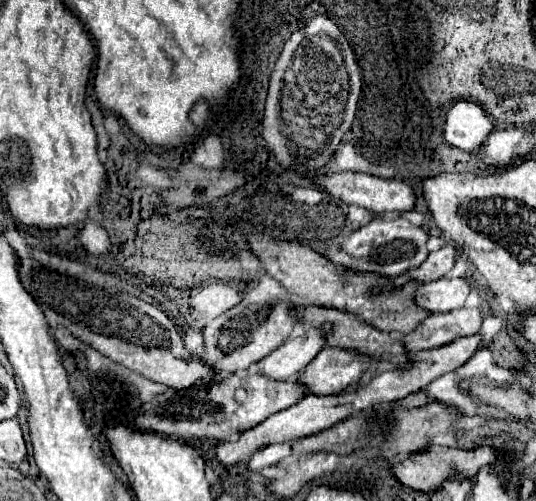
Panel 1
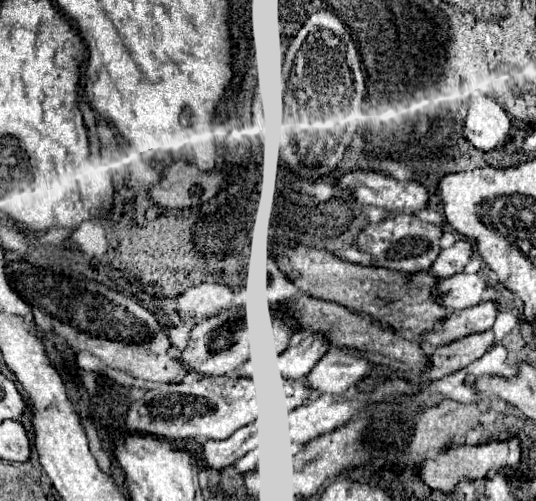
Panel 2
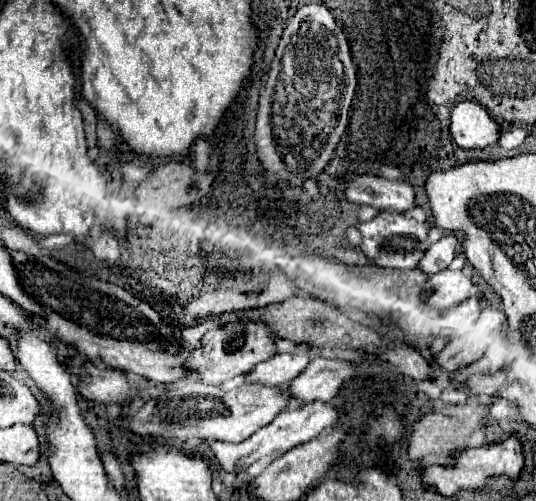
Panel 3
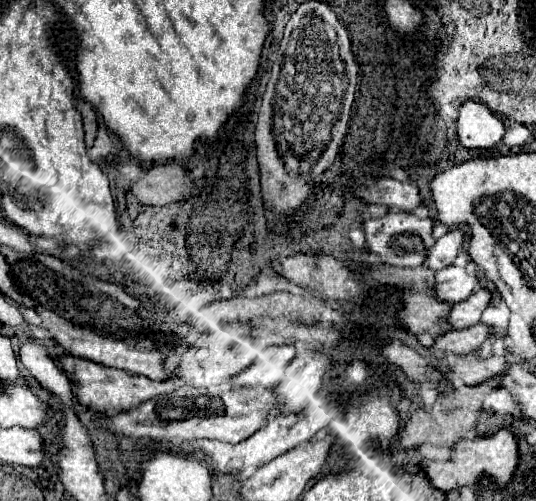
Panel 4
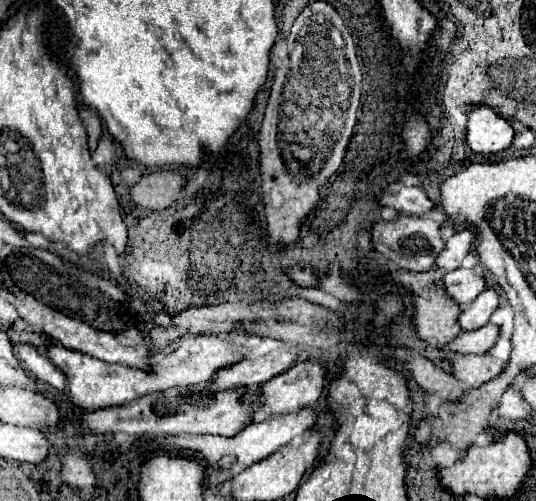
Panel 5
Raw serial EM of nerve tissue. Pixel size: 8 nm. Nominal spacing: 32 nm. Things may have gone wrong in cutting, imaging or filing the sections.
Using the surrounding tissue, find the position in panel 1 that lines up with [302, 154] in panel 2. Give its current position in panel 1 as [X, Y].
[293, 156]

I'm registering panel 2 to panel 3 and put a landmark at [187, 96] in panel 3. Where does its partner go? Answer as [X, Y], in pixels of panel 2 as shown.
[179, 101]

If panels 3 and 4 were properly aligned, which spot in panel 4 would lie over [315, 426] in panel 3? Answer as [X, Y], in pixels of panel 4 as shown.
[315, 426]

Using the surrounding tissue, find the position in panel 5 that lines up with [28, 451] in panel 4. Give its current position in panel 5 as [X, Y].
[23, 447]

